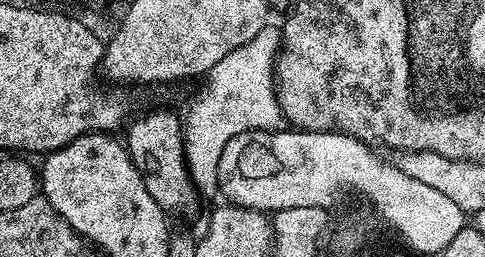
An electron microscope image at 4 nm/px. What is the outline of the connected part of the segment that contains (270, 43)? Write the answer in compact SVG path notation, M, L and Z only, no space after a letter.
M273 23L264 26L252 41L238 46L213 65L205 76L205 88L183 119L187 164L196 192L203 198L220 192L221 155L229 141L247 131L276 131L285 125L275 86L275 60L282 47L282 32Z

